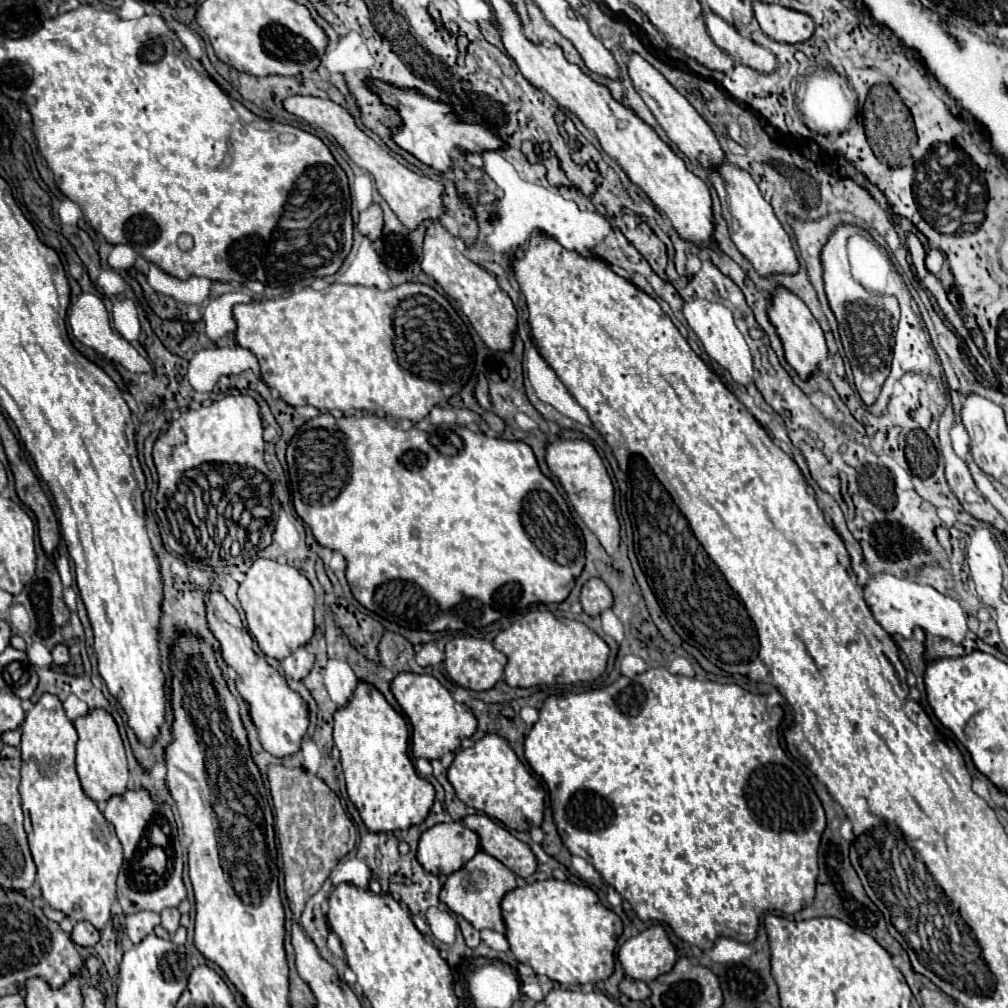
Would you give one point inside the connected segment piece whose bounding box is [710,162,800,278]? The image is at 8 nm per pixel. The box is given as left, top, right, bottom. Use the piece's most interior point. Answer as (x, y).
(754, 228)

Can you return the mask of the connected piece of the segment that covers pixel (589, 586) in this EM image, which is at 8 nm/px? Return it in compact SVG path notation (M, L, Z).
M590 578L580 592L580 604L586 614L598 616L602 610L610 608L614 602L610 588L600 578Z

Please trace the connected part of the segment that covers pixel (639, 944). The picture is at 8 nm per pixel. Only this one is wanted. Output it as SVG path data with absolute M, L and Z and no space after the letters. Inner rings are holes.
M654 924L638 936L628 938L618 950L618 960L630 978L652 982L672 970L676 950L668 940L666 930L660 924Z

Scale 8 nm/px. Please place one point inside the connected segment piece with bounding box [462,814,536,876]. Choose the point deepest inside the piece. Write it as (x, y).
(494, 840)

